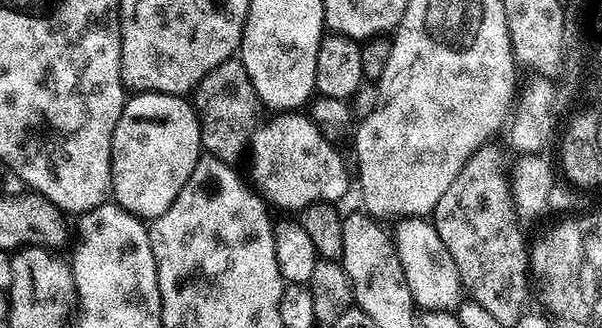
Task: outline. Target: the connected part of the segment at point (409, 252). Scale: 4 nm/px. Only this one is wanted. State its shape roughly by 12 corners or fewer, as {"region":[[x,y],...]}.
{"region":[[424,217],[394,230],[410,297],[424,311],[462,302],[458,265]]}

